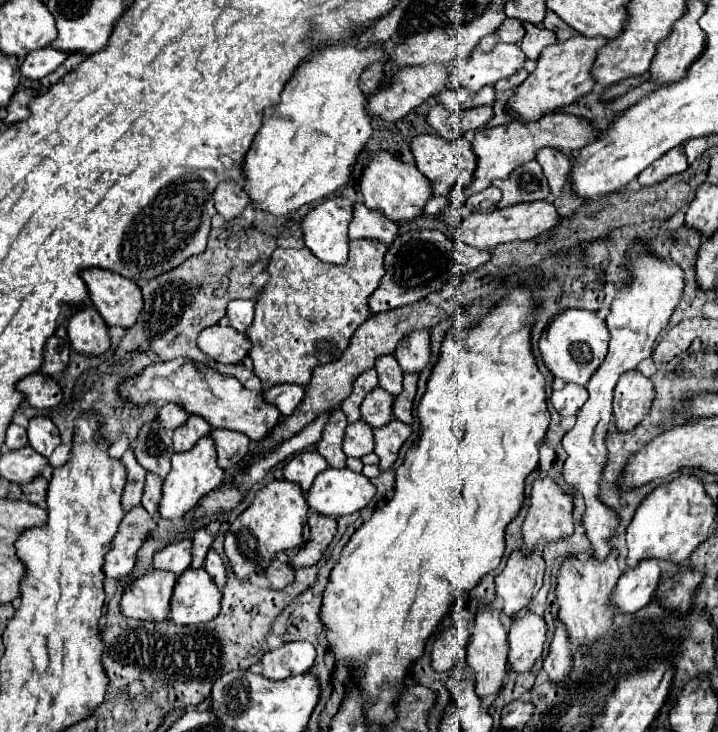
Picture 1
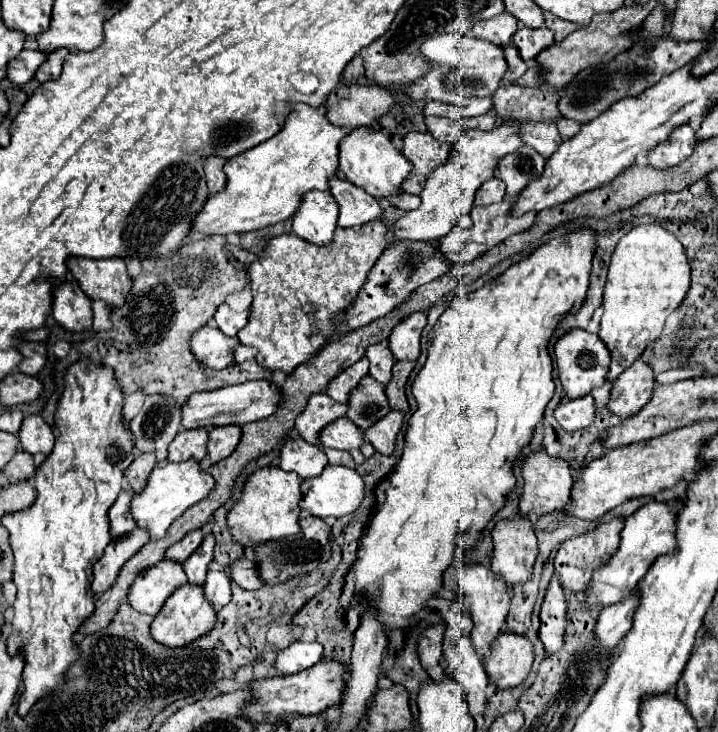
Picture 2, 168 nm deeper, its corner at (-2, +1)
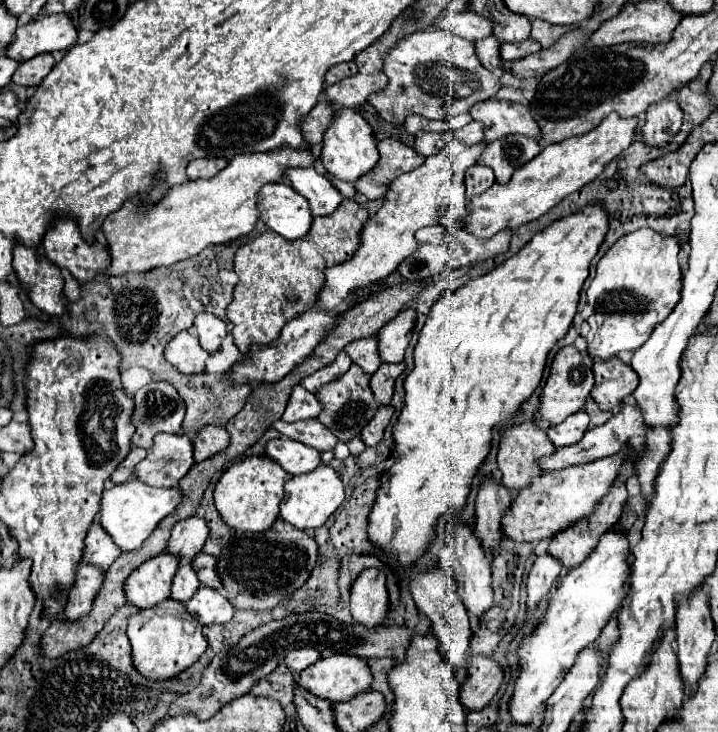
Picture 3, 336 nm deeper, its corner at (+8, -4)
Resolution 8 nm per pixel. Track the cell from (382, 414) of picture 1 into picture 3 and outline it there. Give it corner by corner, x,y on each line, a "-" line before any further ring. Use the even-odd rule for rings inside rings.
351,365
349,373
345,373
343,377
339,377
337,381
321,387
317,391
317,399
323,403
323,413
321,417
317,417
331,433
335,433
339,437
339,441
347,443
353,437
359,437
361,429
373,419
373,415
379,409
379,403
373,397
373,391
369,387
369,375
361,371
359,365

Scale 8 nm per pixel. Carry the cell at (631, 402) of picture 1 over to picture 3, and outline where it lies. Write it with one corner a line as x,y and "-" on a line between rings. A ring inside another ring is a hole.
611,357
607,361
595,359
593,373
595,387
591,391
591,397
601,411
611,411
613,407
621,405
623,399
633,395
637,389
637,373
619,357

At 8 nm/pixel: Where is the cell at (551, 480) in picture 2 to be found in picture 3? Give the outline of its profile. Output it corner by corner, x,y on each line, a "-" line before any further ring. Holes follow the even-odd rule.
533,421
529,423
521,423
515,425
511,429
507,429
501,437
501,447
497,453
497,463
499,463
499,471
501,471
501,483
509,489
509,491
521,491
525,487
529,487
529,483
535,477
541,477
543,473
547,473
545,469
541,469
541,459
549,457
555,453
553,443
549,441
547,433
541,431

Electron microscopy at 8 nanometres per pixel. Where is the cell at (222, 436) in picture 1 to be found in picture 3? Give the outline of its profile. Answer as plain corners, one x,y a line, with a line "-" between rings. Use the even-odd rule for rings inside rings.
205,425
197,437
193,439
193,451
195,451
195,461
205,461
217,453
221,453
229,445
229,433
225,427
215,427
215,425

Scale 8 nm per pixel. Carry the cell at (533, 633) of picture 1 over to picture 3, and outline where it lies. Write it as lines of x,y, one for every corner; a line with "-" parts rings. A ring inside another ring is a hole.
475,655
469,659
469,679
465,681
459,697
469,709
483,709
503,685
503,667
485,655

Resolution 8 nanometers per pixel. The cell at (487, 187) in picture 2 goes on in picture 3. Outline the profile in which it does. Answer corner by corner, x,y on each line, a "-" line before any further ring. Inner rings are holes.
473,165
467,175
465,175
465,185
467,185
467,199
473,199
475,195
485,193
491,185
495,183
495,175
489,167
485,165

